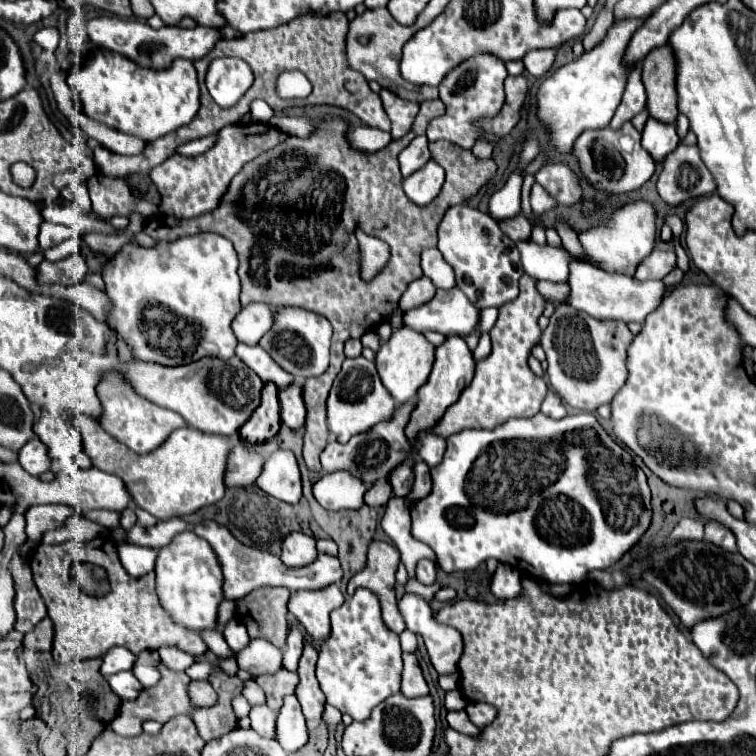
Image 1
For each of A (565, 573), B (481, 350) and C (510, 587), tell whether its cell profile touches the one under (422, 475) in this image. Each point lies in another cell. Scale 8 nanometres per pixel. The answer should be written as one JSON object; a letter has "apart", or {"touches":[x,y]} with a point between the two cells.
{"A":{"touches":[430,488]},"B":"apart","C":"apart"}

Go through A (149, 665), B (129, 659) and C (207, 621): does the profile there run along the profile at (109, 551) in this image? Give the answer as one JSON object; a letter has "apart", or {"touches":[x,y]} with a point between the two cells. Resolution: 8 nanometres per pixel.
{"A":{"touches":[146,650]},"B":{"touches":[120,646]},"C":{"touches":[167,611]}}

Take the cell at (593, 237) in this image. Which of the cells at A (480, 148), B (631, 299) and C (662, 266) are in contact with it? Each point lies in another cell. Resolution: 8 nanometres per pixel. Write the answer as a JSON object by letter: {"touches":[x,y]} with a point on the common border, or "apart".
{"A":"apart","B":{"touches":[604,270]},"C":{"touches":[641,262]}}

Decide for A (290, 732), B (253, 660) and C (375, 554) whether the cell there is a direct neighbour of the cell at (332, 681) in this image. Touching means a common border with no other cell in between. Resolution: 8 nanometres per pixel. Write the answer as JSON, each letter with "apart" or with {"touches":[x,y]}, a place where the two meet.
{"A":"apart","B":"apart","C":{"touches":[379,607]}}

